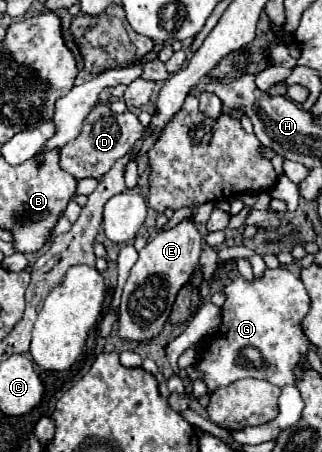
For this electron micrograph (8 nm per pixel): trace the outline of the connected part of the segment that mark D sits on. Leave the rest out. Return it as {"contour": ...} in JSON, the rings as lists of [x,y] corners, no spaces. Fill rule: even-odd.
{"contour":[[[98,103],[90,111],[90,115],[84,119],[80,137],[76,137],[74,141],[70,141],[66,147],[60,149],[60,167],[76,179],[84,179],[84,177],[100,179],[102,175],[106,175],[110,171],[110,167],[120,157],[130,153],[134,143],[142,137],[142,131],[144,131],[144,125],[138,121],[138,117],[134,113],[126,111],[122,115],[116,115],[116,113],[112,113],[112,109],[108,105]]]}

